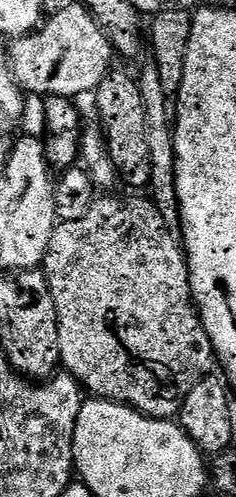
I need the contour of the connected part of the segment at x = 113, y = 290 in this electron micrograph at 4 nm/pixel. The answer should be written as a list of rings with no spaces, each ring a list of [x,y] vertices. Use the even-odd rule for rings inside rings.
[[[100,198],[85,213],[85,217],[77,221],[65,221],[55,228],[49,241],[47,256],[43,258],[41,268],[49,281],[49,289],[53,293],[53,301],[57,305],[57,321],[59,322],[59,357],[66,374],[72,375],[94,398],[111,399],[114,403],[124,403],[134,411],[140,411],[154,419],[174,420],[178,416],[185,397],[197,381],[216,370],[217,360],[211,344],[209,333],[205,329],[199,308],[191,295],[191,270],[187,267],[187,257],[176,232],[167,226],[165,217],[155,208],[150,198],[143,199],[103,199]]]

